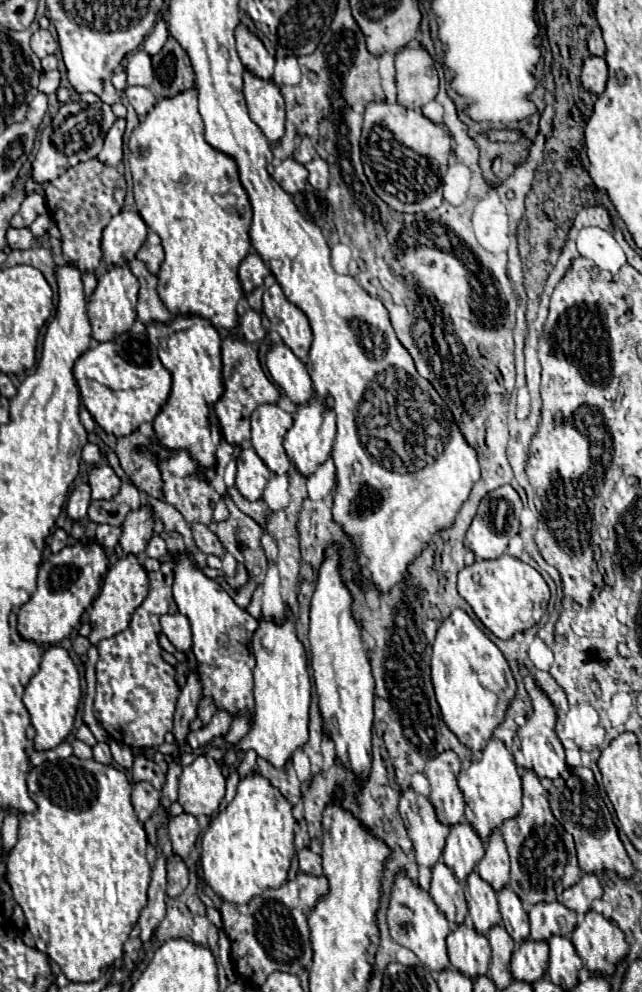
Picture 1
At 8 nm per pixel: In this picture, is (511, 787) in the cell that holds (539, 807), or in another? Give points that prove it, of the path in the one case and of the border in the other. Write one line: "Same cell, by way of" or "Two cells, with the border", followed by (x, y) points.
Two cells, with the border (499, 828), (501, 828), (501, 824), (506, 819), (516, 816), (521, 809), (523, 797), (521, 770)

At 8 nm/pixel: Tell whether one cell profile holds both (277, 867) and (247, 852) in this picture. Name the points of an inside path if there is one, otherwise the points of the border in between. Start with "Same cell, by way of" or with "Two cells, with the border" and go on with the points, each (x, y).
Same cell, by way of (262, 861)

